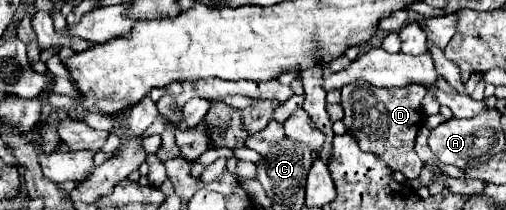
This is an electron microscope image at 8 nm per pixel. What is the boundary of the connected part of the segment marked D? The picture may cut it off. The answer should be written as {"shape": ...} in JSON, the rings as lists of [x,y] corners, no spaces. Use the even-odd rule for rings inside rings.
{"shape":[[[361,81],[353,91],[349,85],[341,89],[341,107],[345,109],[343,123],[347,133],[351,133],[361,151],[377,153],[393,171],[401,171],[407,179],[419,177],[423,163],[415,153],[415,137],[423,123],[421,101],[425,97],[425,89],[415,85],[415,91],[393,91],[393,89],[377,89],[365,81]]]}

